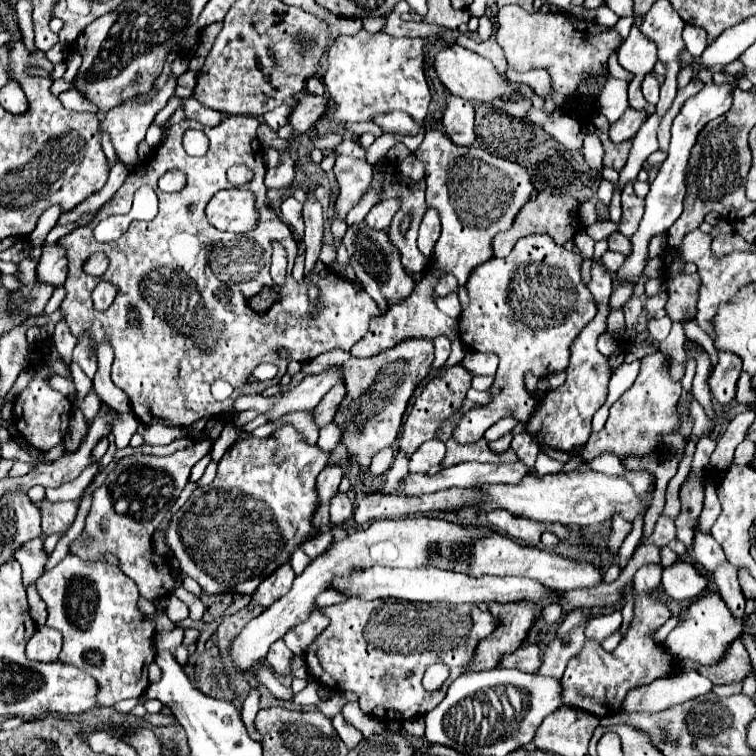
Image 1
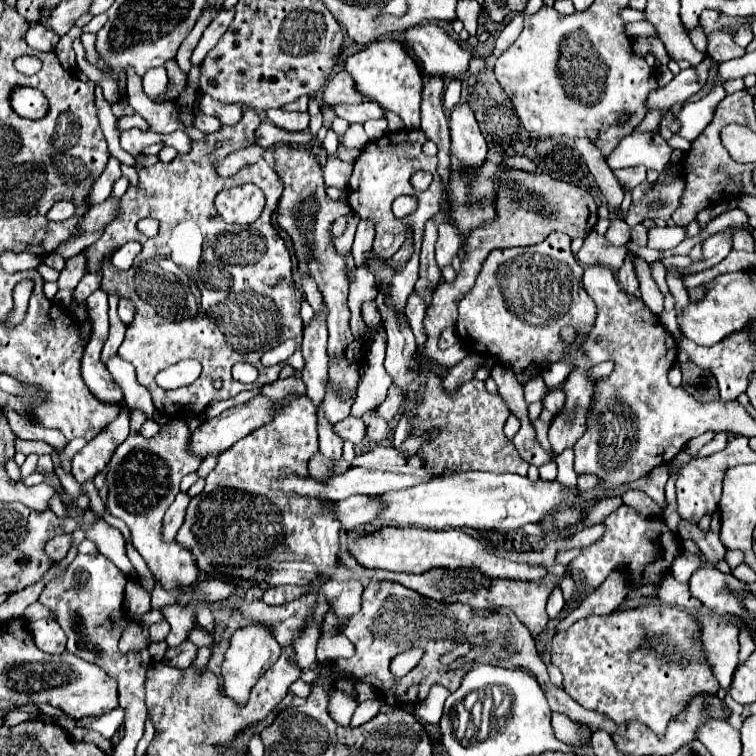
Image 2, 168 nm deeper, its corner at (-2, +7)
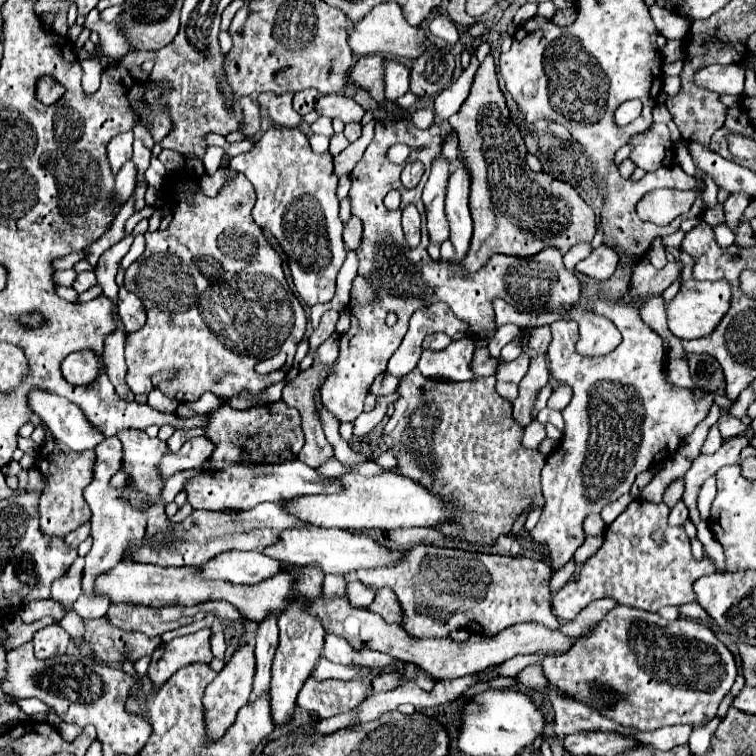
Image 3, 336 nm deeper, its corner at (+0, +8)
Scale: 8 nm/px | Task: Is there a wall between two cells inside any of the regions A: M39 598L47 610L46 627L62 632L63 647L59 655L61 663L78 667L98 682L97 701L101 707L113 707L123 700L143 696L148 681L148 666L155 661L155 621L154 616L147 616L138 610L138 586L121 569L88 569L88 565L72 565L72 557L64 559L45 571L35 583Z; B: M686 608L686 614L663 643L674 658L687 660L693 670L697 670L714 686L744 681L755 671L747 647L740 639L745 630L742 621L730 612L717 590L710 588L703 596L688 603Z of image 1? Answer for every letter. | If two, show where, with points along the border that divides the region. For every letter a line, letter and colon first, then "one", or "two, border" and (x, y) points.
A: one
B: two, border (739, 638), (730, 646), (720, 661), (714, 664), (701, 665), (696, 669)

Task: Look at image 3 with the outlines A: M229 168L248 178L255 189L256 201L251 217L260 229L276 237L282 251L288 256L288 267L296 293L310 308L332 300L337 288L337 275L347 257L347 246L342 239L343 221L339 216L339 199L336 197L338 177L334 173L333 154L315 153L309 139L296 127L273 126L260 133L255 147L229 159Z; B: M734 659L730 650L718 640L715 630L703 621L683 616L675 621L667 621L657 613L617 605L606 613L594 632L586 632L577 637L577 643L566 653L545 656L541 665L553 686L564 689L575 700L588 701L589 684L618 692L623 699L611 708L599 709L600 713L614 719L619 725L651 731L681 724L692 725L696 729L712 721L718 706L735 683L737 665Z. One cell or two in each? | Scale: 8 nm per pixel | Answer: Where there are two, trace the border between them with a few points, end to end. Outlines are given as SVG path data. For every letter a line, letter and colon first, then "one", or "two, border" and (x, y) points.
A: one
B: one

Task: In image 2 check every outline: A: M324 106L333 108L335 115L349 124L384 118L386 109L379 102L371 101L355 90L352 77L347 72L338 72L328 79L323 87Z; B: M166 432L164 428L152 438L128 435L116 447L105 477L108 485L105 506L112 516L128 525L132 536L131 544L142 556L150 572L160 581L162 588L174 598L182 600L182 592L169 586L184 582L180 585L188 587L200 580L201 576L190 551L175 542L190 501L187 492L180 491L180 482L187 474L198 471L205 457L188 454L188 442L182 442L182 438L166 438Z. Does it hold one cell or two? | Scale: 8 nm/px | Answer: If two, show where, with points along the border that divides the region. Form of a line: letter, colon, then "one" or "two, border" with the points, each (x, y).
A: two, border (369, 100), (364, 100), (360, 103), (342, 102), (332, 107)
B: two, border (180, 491), (163, 514), (160, 528), (160, 536), (164, 541), (174, 541)

